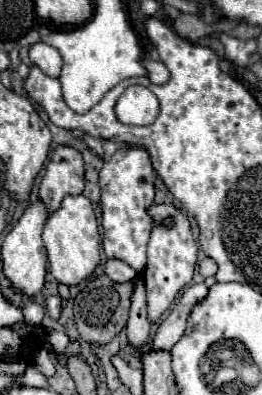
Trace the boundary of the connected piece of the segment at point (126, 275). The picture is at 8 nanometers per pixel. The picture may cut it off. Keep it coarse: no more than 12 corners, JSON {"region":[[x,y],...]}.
{"region":[[107,259],[105,275],[127,283],[137,275],[127,263]]}

